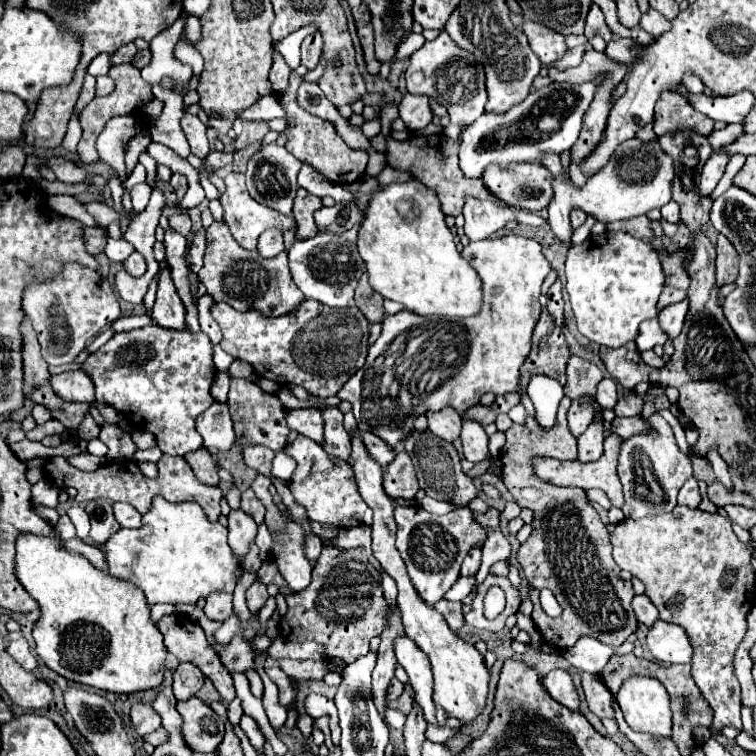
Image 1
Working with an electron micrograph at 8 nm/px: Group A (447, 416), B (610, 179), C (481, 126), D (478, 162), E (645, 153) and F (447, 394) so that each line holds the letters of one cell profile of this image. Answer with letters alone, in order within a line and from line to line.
A
B E
C D
F

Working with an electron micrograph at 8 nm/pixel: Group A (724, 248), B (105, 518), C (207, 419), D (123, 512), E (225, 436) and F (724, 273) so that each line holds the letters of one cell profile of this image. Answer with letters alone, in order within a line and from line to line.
A F
B
C E
D

